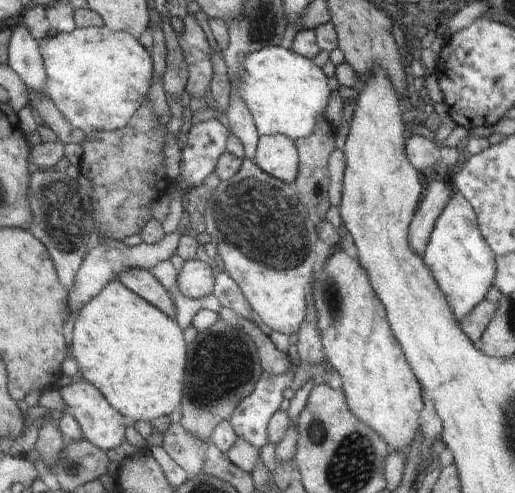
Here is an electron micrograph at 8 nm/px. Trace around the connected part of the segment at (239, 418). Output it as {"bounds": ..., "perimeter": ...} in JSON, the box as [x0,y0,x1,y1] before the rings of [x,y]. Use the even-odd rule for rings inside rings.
{"bounds":[229,369,294,451],"perimeter":[[[294,369],[278,376],[262,371],[252,394],[242,398],[230,416],[229,423],[240,440],[252,444],[258,451],[266,446],[268,422],[280,408],[284,390],[294,382],[294,375]]]}

